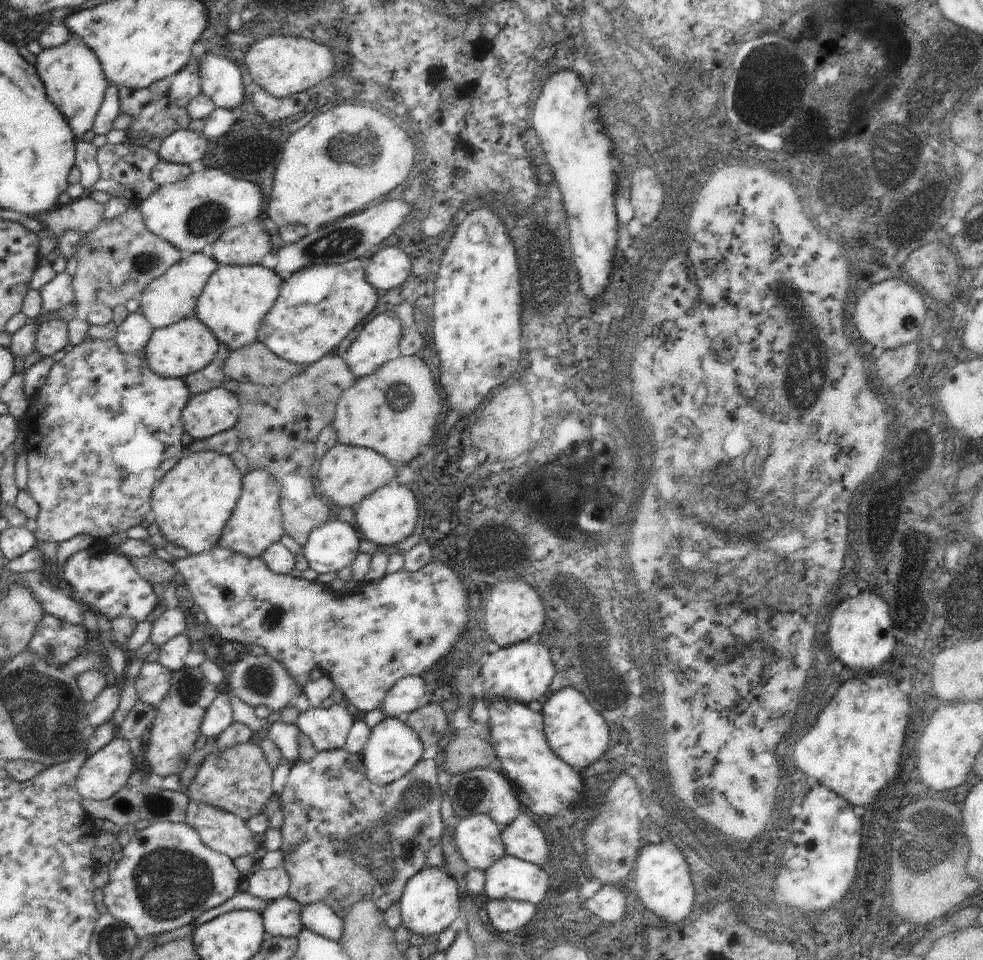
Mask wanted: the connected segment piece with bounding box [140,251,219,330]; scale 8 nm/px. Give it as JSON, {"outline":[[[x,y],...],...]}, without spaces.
{"outline":[[[207,251],[184,255],[163,276],[156,278],[140,295],[140,312],[154,330],[168,327],[193,315],[200,294],[212,272],[218,268],[217,261]]]}

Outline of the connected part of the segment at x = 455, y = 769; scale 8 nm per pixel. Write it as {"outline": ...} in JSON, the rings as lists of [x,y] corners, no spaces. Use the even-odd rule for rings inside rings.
{"outline":[[[472,722],[448,744],[442,767],[450,775],[458,775],[478,768],[489,768],[496,760],[490,742],[488,723]]]}

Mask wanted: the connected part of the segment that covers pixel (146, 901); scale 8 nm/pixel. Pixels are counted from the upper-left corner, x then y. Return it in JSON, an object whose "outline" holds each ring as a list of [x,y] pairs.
{"outline":[[[154,822],[134,834],[128,845],[122,849],[122,858],[117,862],[103,889],[104,904],[112,916],[134,930],[139,940],[195,923],[204,912],[224,904],[238,893],[239,885],[244,879],[245,876],[234,866],[232,859],[205,846],[198,832],[185,822]]]}

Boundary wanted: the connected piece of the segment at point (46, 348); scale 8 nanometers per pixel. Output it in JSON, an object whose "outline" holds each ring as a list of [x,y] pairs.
{"outline":[[[52,320],[39,324],[36,330],[35,350],[42,357],[54,357],[58,352],[68,347],[72,339],[70,327],[64,320]]]}

